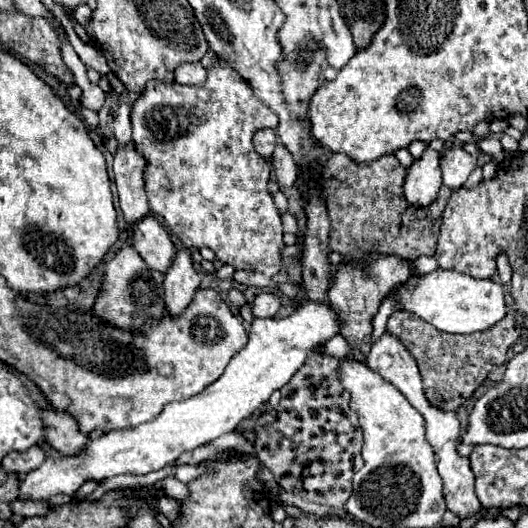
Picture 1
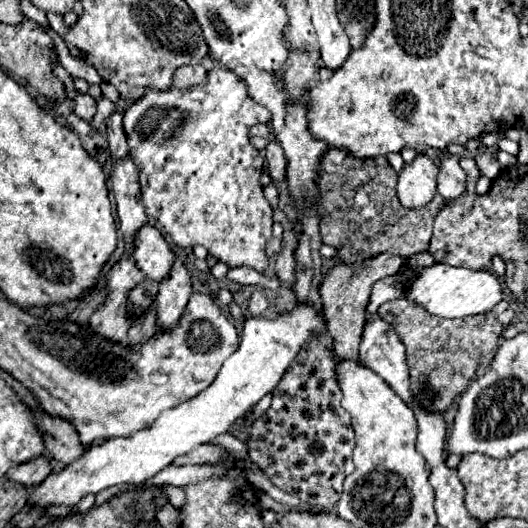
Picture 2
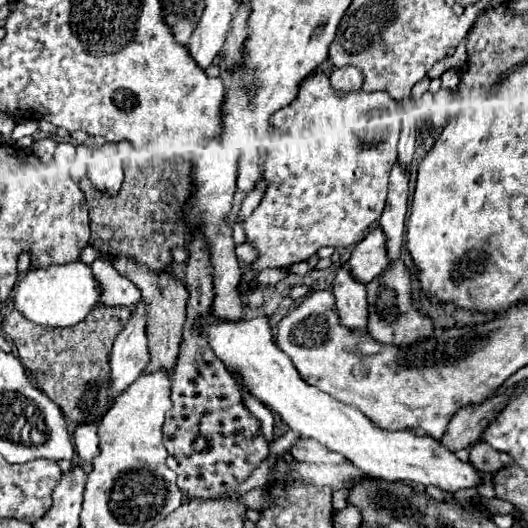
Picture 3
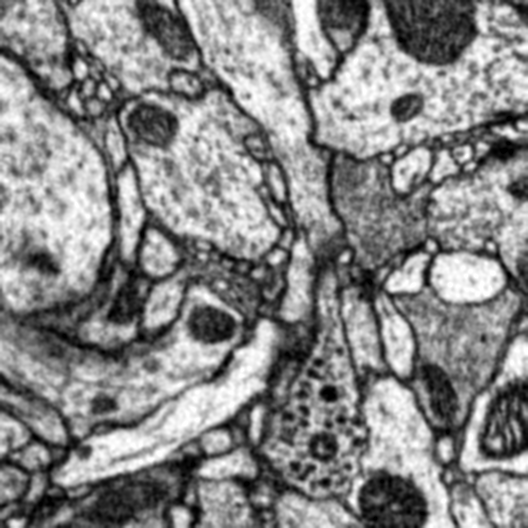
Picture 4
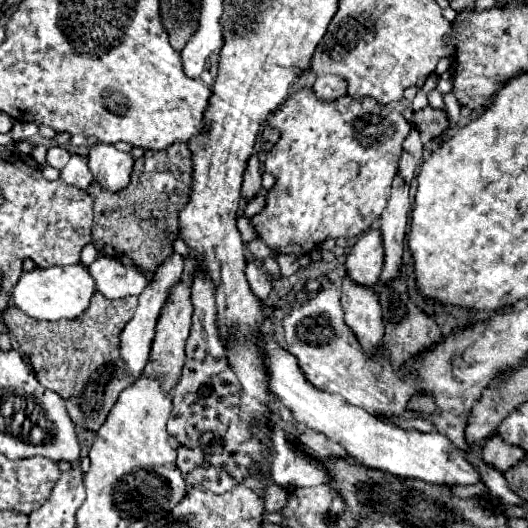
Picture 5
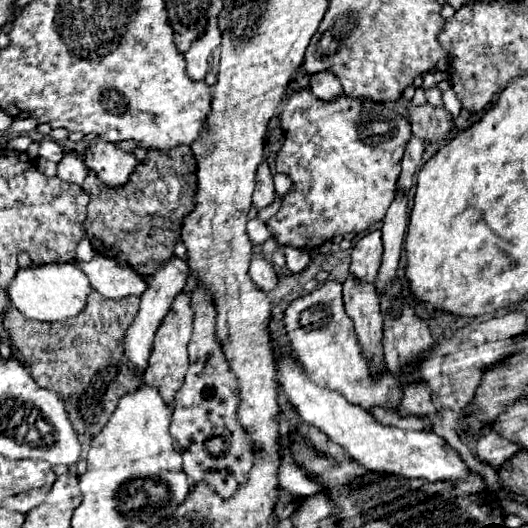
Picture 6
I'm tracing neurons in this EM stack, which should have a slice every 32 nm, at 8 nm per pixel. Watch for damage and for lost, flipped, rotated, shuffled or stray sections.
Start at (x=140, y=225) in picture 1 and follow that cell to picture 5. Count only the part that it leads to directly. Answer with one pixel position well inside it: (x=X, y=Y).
(x=365, y=260)

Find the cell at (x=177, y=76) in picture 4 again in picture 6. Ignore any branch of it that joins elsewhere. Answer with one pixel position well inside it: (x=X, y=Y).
(x=326, y=87)

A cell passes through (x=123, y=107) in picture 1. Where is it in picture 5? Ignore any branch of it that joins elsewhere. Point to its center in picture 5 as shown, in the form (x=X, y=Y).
(x=411, y=150)

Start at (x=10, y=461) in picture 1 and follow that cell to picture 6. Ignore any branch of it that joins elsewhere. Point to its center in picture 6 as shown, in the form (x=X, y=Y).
(x=493, y=450)

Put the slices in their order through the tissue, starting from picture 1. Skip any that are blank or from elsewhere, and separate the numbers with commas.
1, 2, 3, 4, 5, 6

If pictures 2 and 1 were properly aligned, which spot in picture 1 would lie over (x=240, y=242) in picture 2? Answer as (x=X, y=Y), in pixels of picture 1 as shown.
(x=248, y=246)

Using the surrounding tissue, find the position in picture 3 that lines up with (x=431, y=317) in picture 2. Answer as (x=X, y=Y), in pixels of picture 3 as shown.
(x=83, y=326)

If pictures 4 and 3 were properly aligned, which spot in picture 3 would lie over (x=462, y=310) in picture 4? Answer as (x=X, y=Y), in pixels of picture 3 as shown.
(x=60, y=330)

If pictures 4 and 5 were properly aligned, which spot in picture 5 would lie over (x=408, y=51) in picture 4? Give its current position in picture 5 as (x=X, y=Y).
(x=119, y=45)

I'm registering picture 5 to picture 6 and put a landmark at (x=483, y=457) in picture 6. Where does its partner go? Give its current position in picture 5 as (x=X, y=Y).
(x=488, y=460)

